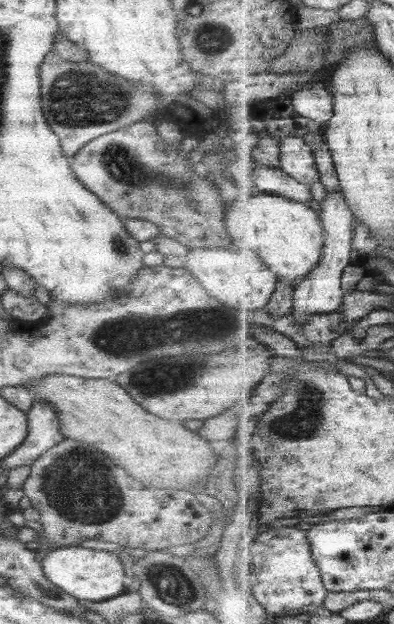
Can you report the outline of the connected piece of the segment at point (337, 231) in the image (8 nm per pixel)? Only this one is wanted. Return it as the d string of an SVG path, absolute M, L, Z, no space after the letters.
M342 188L334 193L326 194L321 203L321 225L325 229L326 244L324 247L324 257L321 258L320 265L316 267L306 278L299 283L294 291L293 298L294 317L296 321L305 321L312 315L328 314L336 312L344 302L345 282L343 280L343 270L353 263L355 256L354 223L356 218L342 194Z

